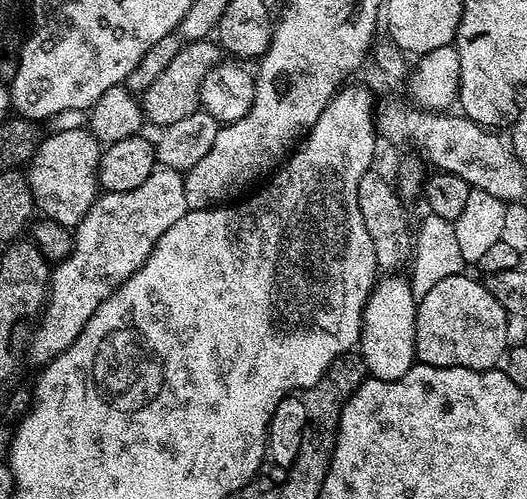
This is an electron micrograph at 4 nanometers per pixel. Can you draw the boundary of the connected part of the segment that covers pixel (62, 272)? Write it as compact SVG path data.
M156 168L151 171L145 184L137 184L129 192L103 192L96 197L95 203L87 209L78 226L74 227L75 239L71 242L71 251L67 258L60 260L49 274L49 285L45 291L45 305L42 307L43 319L35 326L31 334L31 343L27 346L27 358L31 362L46 364L65 352L73 344L73 340L83 330L85 324L95 309L119 287L133 271L139 269L139 265L149 256L149 252L155 247L162 234L181 216L186 214L189 207L185 200L185 188L183 187L183 174L177 170Z

